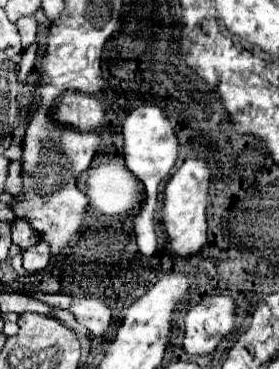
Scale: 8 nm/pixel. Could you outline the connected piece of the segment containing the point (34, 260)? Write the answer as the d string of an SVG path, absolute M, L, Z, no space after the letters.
M45 241L35 243L35 247L23 253L23 267L27 269L27 273L37 273L39 269L45 269L49 261L51 261L51 251Z

